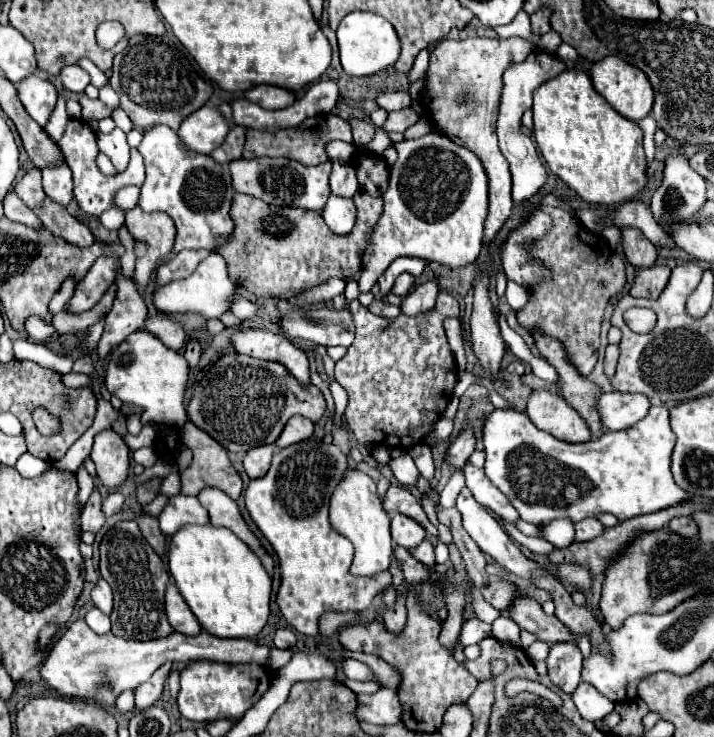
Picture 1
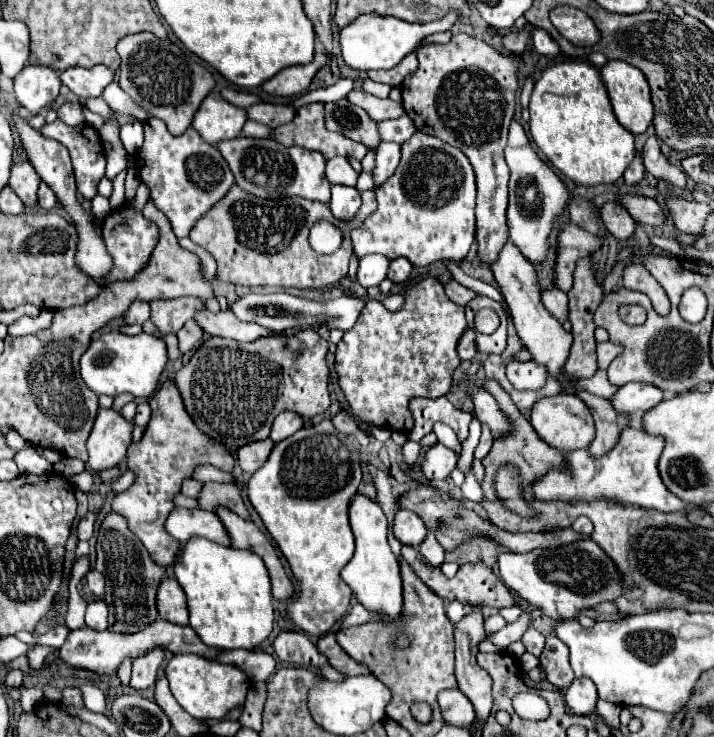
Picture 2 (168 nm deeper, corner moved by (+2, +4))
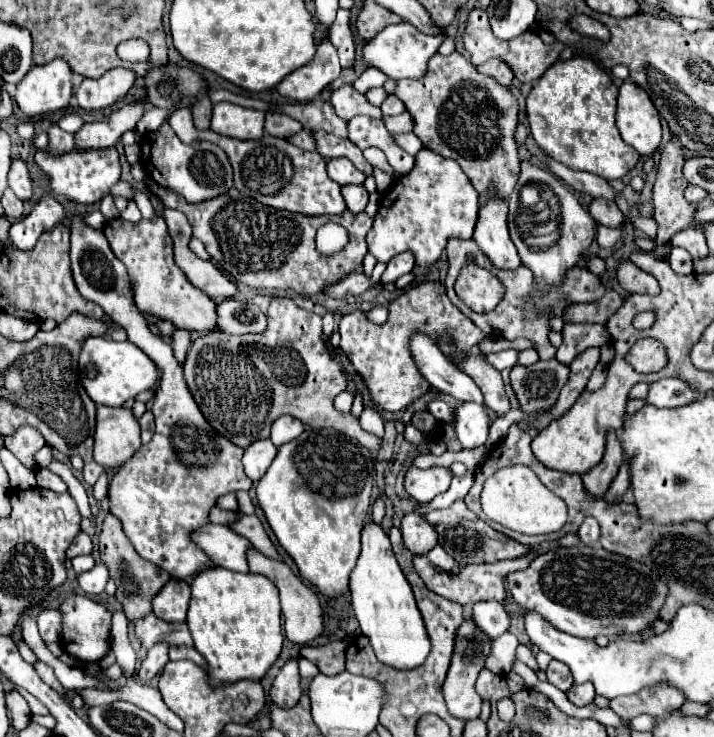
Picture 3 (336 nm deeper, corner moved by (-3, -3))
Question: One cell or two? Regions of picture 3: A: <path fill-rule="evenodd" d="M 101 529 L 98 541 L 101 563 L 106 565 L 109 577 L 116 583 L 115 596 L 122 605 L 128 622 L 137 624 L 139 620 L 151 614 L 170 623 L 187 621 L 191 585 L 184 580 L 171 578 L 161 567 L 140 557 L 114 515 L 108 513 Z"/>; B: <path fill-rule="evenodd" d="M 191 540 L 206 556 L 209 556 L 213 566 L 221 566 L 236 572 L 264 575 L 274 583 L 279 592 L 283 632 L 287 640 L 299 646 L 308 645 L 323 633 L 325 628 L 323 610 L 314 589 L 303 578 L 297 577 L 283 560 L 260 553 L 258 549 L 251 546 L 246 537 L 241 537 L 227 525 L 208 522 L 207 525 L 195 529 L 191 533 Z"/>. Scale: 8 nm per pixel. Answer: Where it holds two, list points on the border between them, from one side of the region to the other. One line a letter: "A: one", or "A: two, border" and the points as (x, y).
A: two, border (171, 578), (151, 599), (153, 613)
B: two, border (250, 545), (245, 553), (249, 571)

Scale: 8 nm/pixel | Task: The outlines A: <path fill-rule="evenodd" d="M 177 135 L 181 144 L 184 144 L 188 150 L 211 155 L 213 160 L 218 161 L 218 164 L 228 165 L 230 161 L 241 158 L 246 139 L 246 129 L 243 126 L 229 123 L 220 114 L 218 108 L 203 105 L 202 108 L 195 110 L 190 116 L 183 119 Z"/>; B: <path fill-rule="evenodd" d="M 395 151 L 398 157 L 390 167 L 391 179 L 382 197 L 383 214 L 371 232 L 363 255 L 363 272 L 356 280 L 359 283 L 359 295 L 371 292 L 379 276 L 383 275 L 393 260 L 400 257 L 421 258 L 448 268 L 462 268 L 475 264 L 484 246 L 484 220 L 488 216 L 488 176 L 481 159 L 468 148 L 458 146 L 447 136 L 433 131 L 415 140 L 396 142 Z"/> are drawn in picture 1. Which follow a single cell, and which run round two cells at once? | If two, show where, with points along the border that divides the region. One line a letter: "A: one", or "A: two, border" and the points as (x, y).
A: two, border (231, 124), (229, 131), (210, 154)
B: one

